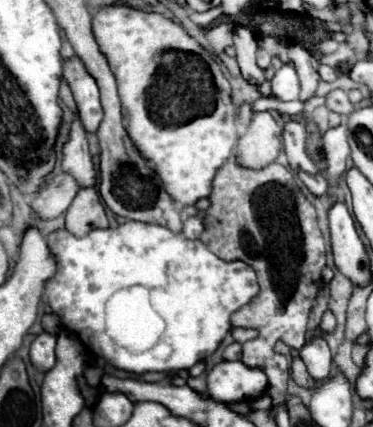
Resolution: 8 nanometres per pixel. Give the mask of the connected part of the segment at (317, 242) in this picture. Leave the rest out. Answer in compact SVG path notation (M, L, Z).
M230 158L218 170L210 202L212 202L212 206L206 210L204 232L202 232L200 240L208 246L210 252L214 252L218 258L222 258L226 262L242 260L242 262L250 264L258 276L258 284L260 284L258 296L254 296L250 300L250 304L246 304L232 316L232 326L258 330L258 338L242 344L242 362L248 366L264 368L264 372L268 376L268 396L272 396L272 402L276 408L284 402L286 384L290 378L290 366L288 366L286 358L278 358L278 354L274 352L274 346L278 340L282 340L286 346L294 346L294 348L304 344L310 306L316 300L318 288L322 284L320 272L326 266L326 254L324 254L326 246L324 246L324 238L318 230L316 210L306 200L306 196L300 192L300 188L296 186L294 174L288 168L274 162L274 164L268 164L266 168L252 170L252 168L244 168L244 166L236 164L234 158Z

